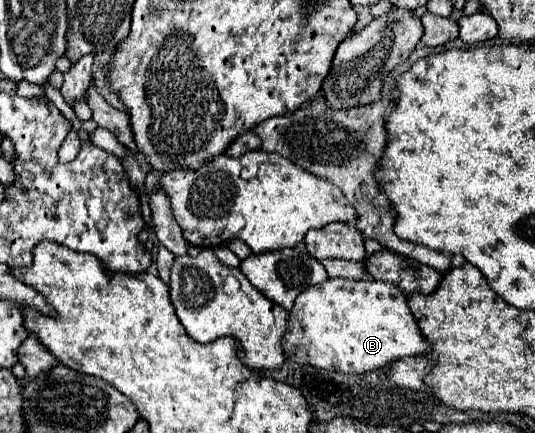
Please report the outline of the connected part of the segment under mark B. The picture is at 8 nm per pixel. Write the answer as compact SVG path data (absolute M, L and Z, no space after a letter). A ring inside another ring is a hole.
M328 279L322 285L314 285L302 291L294 307L290 309L288 329L284 333L284 353L298 365L312 365L318 369L340 371L340 373L364 373L384 369L390 361L406 355L422 355L430 349L430 343L422 337L414 315L410 313L406 295L392 283L374 279Z

